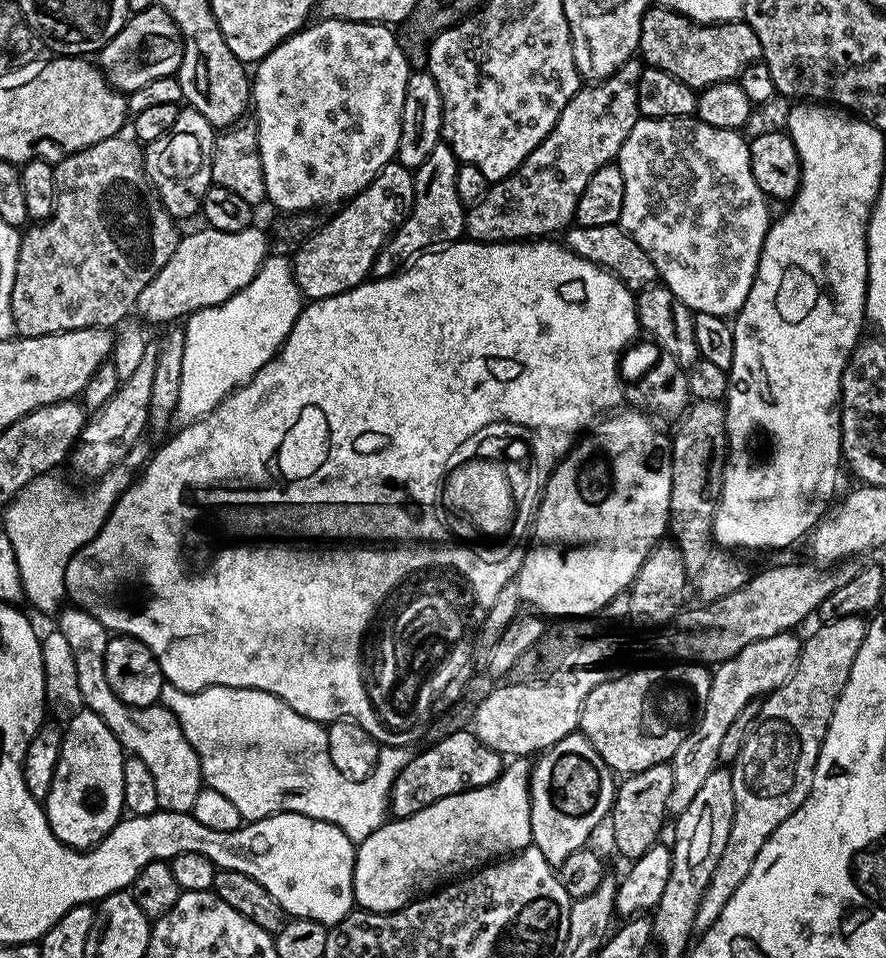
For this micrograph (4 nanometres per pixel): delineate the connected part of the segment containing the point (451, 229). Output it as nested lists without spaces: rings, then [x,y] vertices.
[[[441,142],[430,154],[430,158],[426,158],[426,162],[422,162],[422,166],[415,169],[417,197],[415,204],[412,206],[412,214],[392,233],[392,239],[382,246],[382,250],[374,258],[371,275],[375,279],[390,278],[405,266],[411,264],[413,259],[419,256],[421,252],[432,250],[437,246],[443,246],[445,244],[454,244],[465,235],[464,217],[466,215],[466,209],[464,203],[458,198],[458,190],[456,189],[457,167],[458,159],[455,153],[452,152],[446,143]]]

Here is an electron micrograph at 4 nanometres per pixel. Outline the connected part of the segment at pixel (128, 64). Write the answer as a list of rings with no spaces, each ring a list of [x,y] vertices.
[[[153,6],[129,15],[122,31],[100,49],[98,67],[112,88],[121,94],[131,94],[158,78],[176,76],[183,57],[184,42],[178,26],[164,8]]]

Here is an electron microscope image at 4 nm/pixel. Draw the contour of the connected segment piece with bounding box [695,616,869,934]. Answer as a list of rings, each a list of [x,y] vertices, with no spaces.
[[[847,616],[821,623],[816,636],[803,641],[796,669],[788,681],[763,697],[758,718],[730,768],[734,782],[734,822],[722,858],[718,858],[718,866],[714,866],[710,886],[706,886],[702,894],[696,915],[697,933],[711,928],[726,902],[734,898],[734,890],[738,890],[746,874],[750,874],[750,866],[754,866],[754,858],[758,858],[758,850],[766,846],[770,834],[806,802],[836,700],[850,678],[858,650],[862,650],[868,625],[864,616]]]

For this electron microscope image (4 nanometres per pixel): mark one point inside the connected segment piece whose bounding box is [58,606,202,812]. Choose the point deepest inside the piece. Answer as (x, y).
(153, 734)

